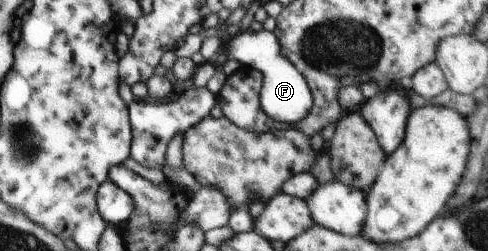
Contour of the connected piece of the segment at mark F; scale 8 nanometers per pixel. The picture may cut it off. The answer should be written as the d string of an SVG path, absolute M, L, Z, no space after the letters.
M248 30L232 37L228 46L222 45L226 59L237 60L250 69L259 70L263 78L263 92L260 108L272 120L284 126L294 127L311 109L313 100L305 78L296 70L296 67L281 53L281 46L273 32L254 32Z

